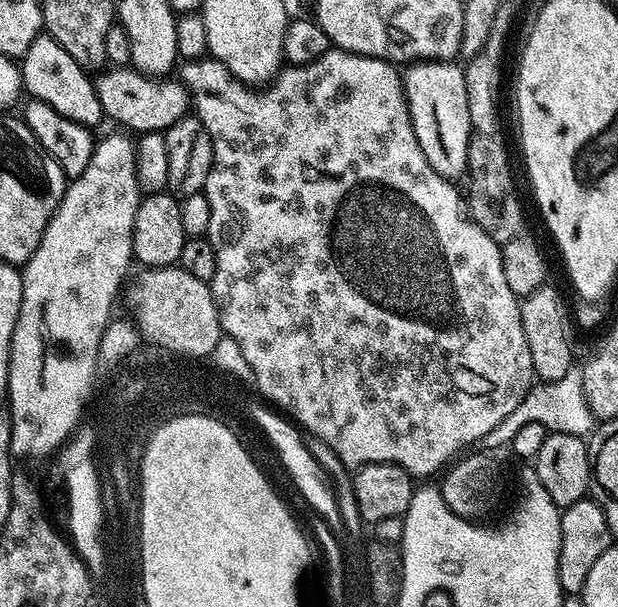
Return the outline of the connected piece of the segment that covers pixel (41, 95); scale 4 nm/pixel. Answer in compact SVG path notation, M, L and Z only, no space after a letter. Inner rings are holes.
M36 37L19 62L22 89L29 98L46 103L66 119L79 125L96 127L102 121L100 100L93 78L58 44L53 37Z

